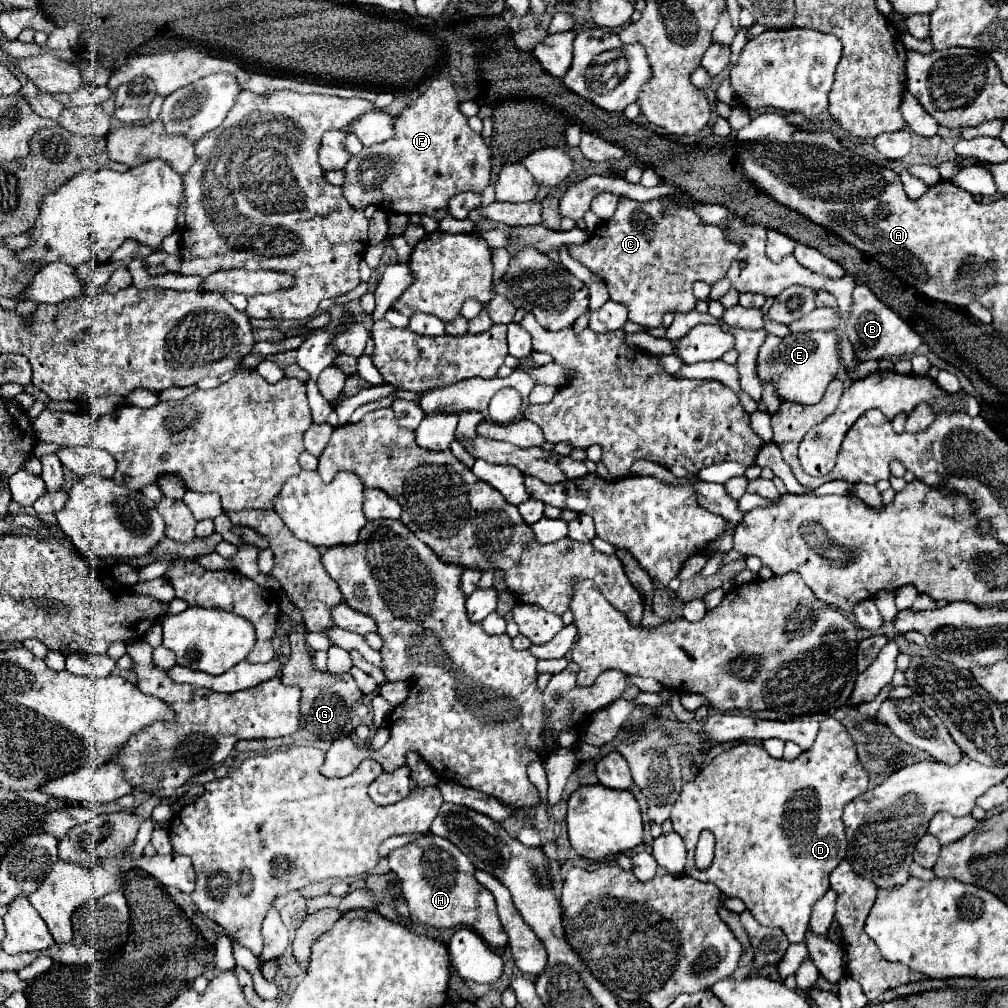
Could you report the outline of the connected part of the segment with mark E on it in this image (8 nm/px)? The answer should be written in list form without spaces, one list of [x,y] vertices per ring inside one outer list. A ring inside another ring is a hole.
[[[805,331],[777,337],[767,333],[757,355],[757,377],[761,383],[773,383],[781,401],[815,405],[823,399],[829,381],[839,367],[839,337],[833,331]]]

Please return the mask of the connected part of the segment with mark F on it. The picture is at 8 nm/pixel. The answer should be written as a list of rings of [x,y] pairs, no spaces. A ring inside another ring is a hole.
[[[435,79],[429,89],[419,95],[415,101],[407,103],[397,117],[393,117],[393,137],[385,143],[377,143],[371,147],[363,147],[359,155],[353,155],[349,165],[345,165],[345,183],[343,193],[345,199],[355,205],[355,209],[365,209],[367,205],[375,205],[387,213],[405,213],[405,215],[429,215],[441,221],[447,215],[449,197],[471,191],[483,193],[489,185],[491,173],[491,151],[485,145],[483,137],[475,133],[467,117],[459,111],[459,97],[451,81]]]

